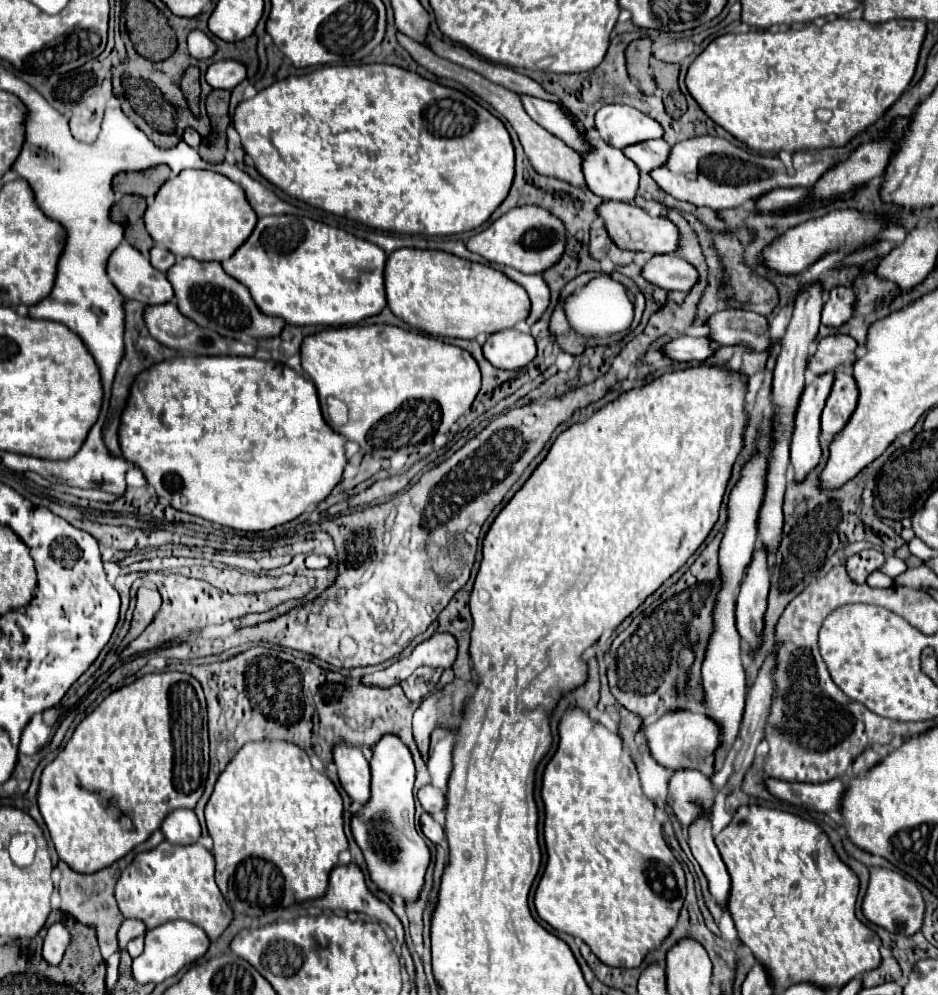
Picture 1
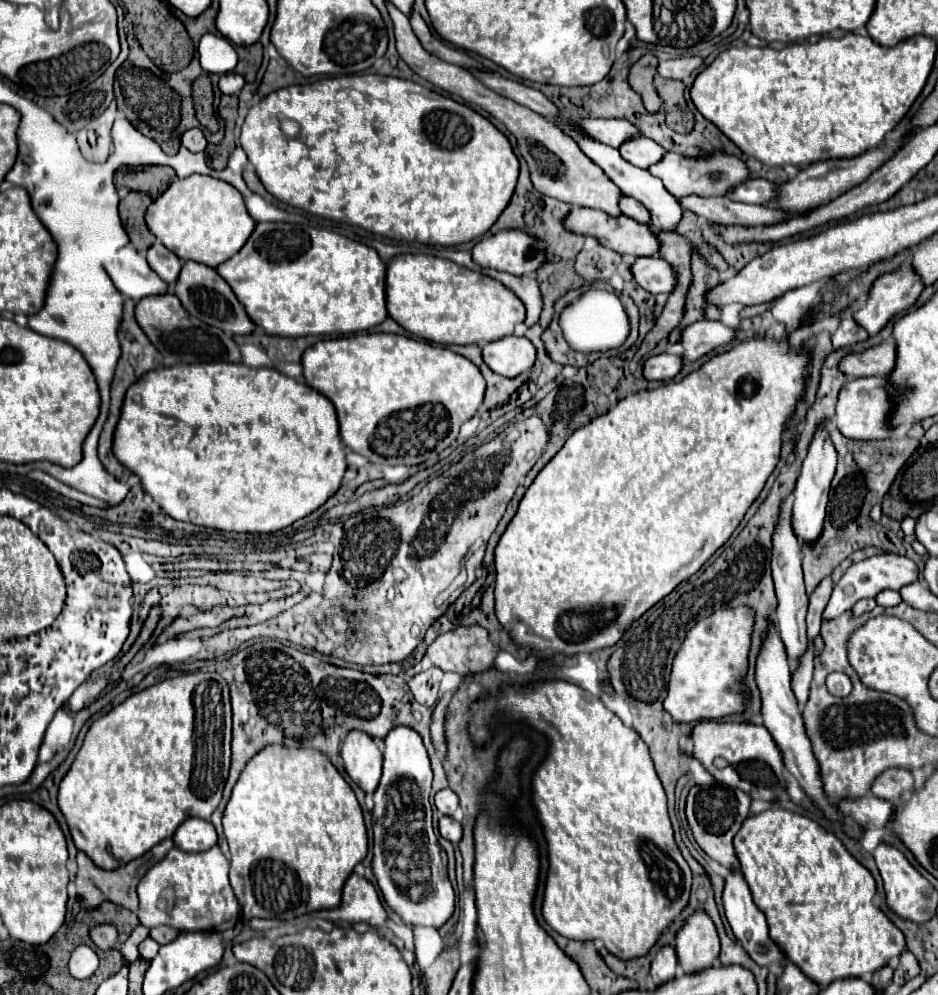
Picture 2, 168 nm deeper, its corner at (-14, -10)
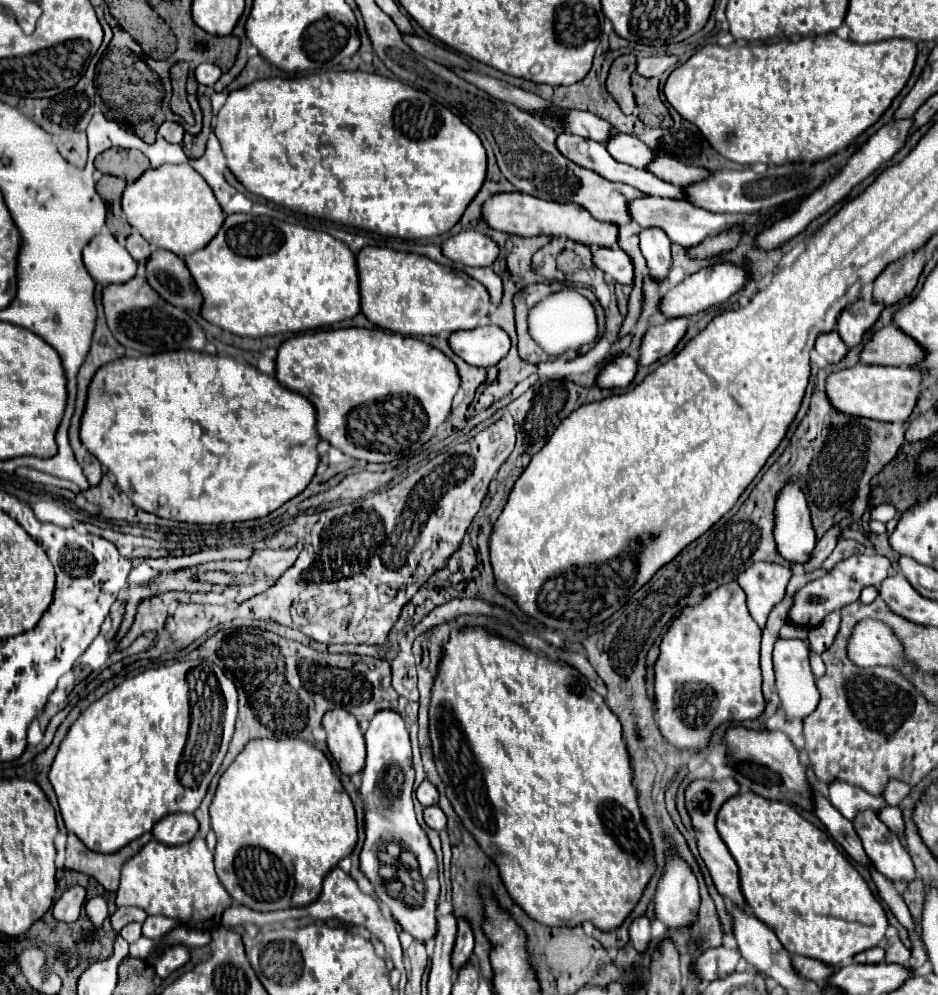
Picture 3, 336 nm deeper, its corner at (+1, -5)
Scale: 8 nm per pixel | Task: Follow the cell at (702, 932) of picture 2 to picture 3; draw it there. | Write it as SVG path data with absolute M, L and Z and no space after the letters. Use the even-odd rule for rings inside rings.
M670 849L666 867L656 889L656 917L666 927L690 925L696 919L700 895L698 881L690 865Z

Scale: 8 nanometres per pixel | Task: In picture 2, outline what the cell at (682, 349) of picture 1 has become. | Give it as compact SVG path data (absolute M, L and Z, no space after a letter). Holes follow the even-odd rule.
M659 354L659 356L651 356L645 362L645 378L647 380L671 380L675 378L681 368L683 368L683 356L675 356L675 354Z

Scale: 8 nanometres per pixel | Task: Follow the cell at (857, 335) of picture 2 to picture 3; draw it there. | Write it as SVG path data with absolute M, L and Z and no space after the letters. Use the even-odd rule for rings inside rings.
M836 331L832 333L824 333L820 335L820 339L816 341L816 351L818 355L822 355L828 363L838 363L846 357L848 347L844 347L844 343L840 343Z

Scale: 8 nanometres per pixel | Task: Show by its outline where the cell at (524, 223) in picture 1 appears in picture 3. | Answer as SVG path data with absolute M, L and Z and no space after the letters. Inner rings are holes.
M462 231L442 243L442 255L468 267L488 267L496 259L496 243L478 231Z

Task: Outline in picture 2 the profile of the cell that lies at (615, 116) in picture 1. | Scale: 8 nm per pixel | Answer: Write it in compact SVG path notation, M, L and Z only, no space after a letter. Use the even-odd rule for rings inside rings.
M587 118L587 120L581 120L577 124L591 138L595 138L595 140L607 144L607 146L613 146L613 148L619 148L627 140L633 140L633 138L643 136L635 124L631 124L629 120L623 120L623 118L611 118L611 120Z

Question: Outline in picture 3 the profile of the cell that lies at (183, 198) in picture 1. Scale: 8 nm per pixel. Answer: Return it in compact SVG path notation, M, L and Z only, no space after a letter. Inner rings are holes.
M160 165L144 171L124 189L122 211L128 223L152 247L168 249L180 257L208 245L224 221L224 213L212 189L190 165Z

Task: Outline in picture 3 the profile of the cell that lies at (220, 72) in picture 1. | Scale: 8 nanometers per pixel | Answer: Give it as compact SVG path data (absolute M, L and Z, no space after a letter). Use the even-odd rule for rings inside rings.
M202 63L194 71L196 81L202 83L202 85L214 85L220 79L220 75L222 75L222 71L216 65L212 65L212 63Z

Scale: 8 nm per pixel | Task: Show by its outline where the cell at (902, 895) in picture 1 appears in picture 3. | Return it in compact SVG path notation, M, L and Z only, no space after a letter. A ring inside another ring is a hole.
M872 809L858 811L854 817L854 829L862 839L862 845L872 859L874 867L890 881L910 883L914 879L914 863L900 843L898 835L892 833Z

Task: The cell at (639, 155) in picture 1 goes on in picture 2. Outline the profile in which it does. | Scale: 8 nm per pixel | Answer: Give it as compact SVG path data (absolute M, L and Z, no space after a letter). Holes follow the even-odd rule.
M643 136L639 140L629 140L629 144L623 144L623 148L619 148L619 152L633 166L647 170L649 166L659 164L667 150L663 146L659 146L655 140Z

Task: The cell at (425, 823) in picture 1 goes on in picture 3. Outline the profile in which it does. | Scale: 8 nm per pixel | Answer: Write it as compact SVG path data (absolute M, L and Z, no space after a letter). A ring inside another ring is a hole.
M430 805L424 809L424 821L430 829L436 829L436 831L442 831L446 827L446 815L438 805Z

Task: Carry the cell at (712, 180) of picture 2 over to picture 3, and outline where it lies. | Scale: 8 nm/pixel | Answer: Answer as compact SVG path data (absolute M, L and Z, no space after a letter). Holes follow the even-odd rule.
M612 133L610 139L606 141L606 149L614 159L620 159L622 163L646 169L648 159L652 161L654 151L650 151L650 147L646 147L640 139L626 135L626 133Z

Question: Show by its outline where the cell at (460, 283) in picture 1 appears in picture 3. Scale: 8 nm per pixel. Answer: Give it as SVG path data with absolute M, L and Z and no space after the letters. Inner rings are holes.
M364 247L356 255L358 283L360 283L360 311L374 325L402 335L440 335L460 329L474 329L488 315L488 291L466 275L456 275L450 267L438 265L424 255L402 253L386 247Z

